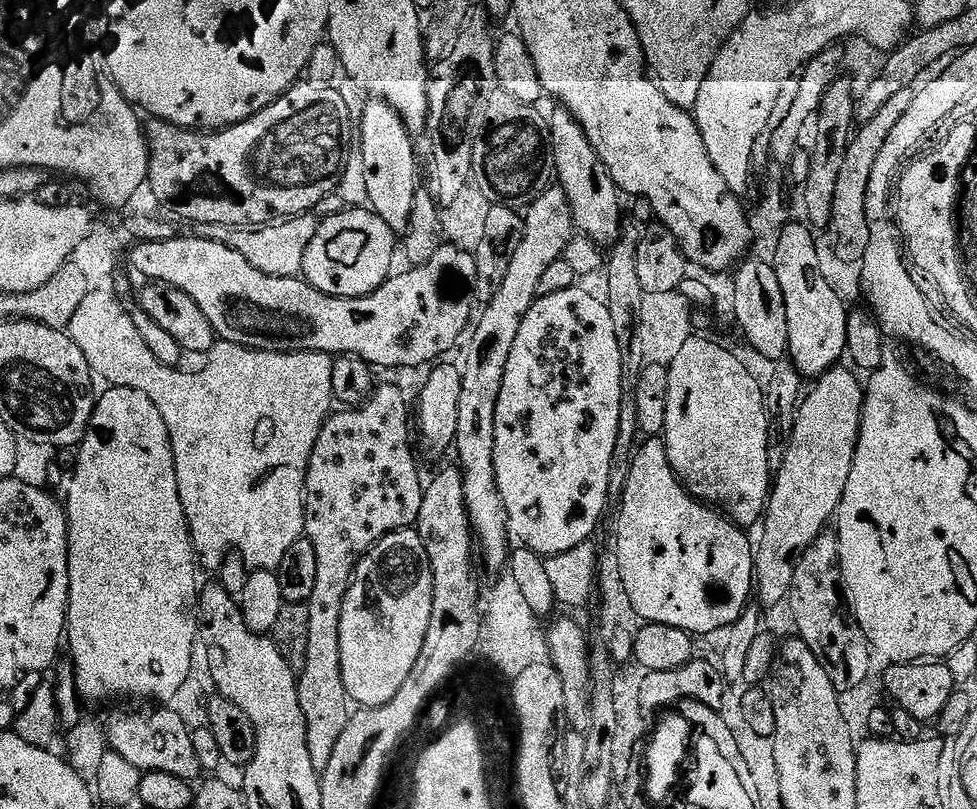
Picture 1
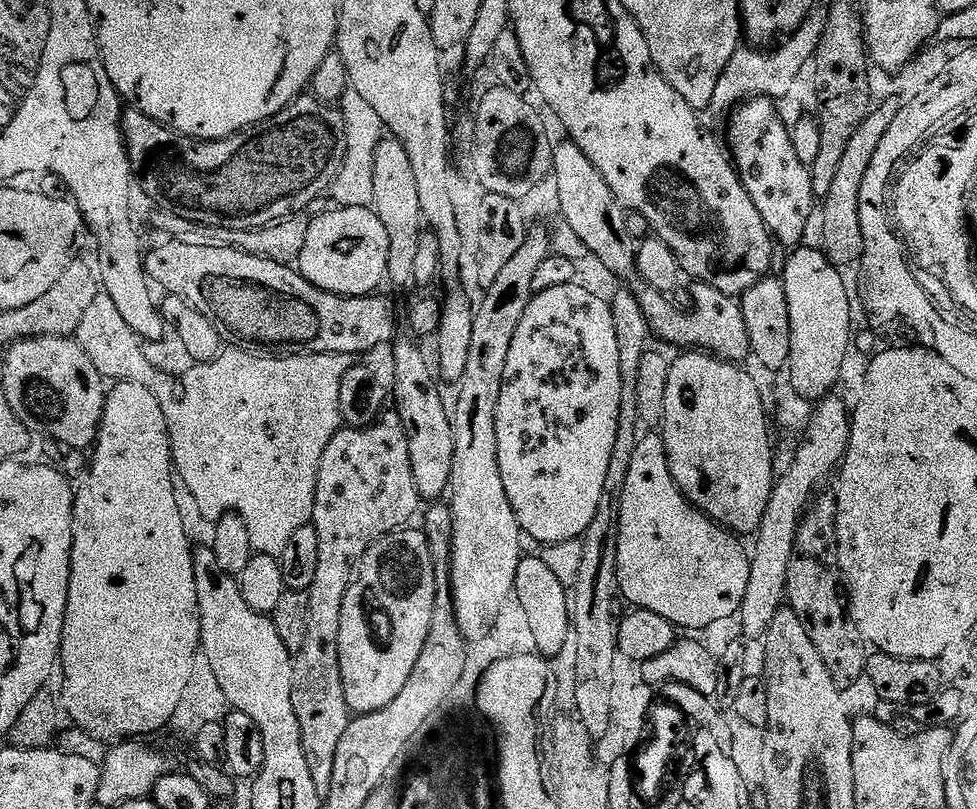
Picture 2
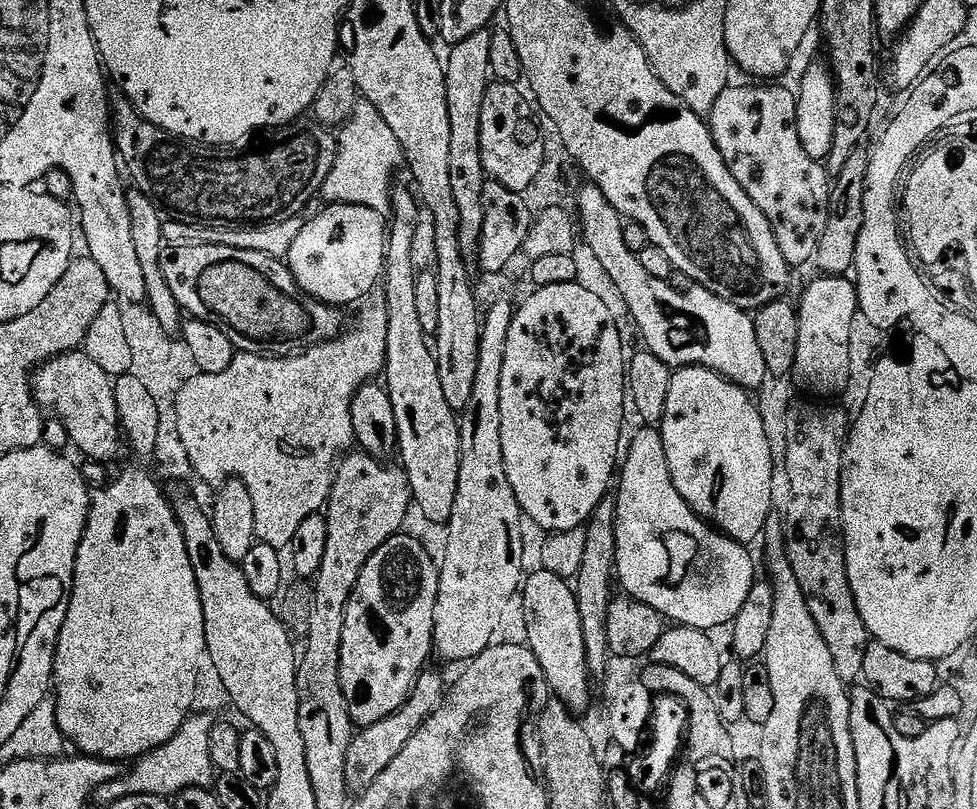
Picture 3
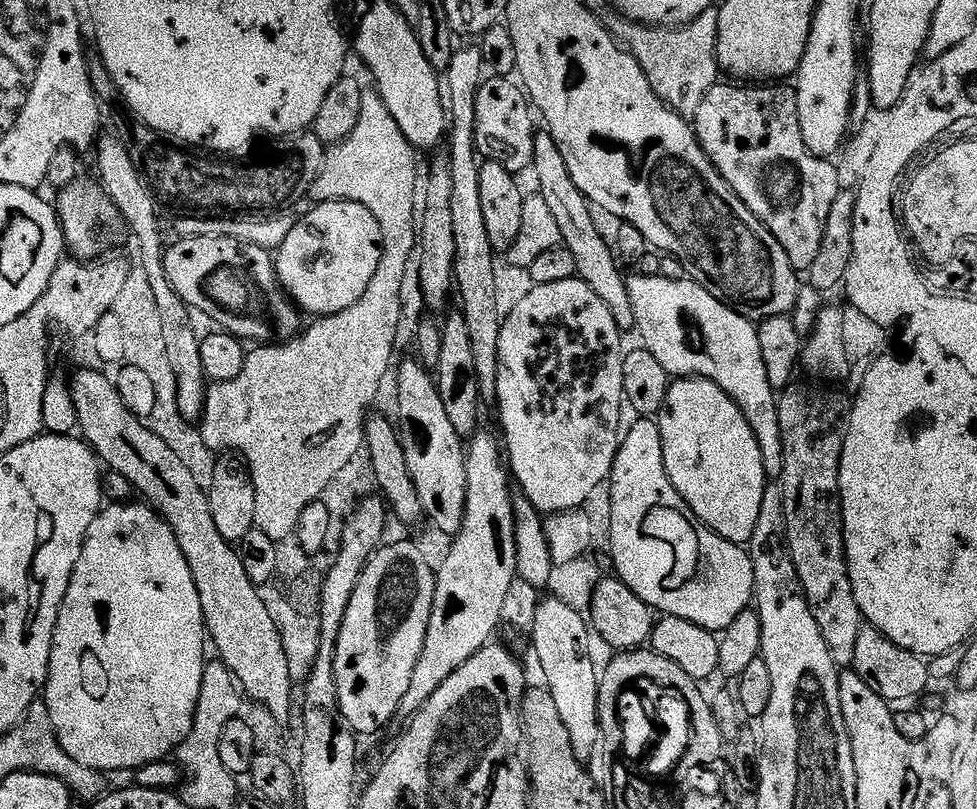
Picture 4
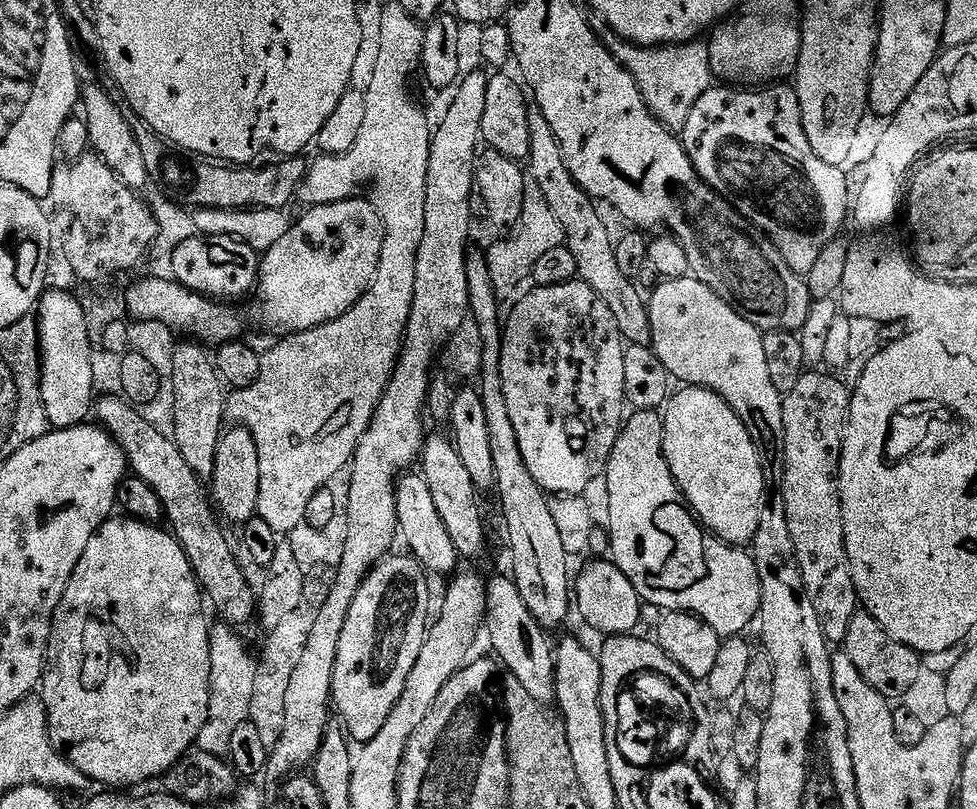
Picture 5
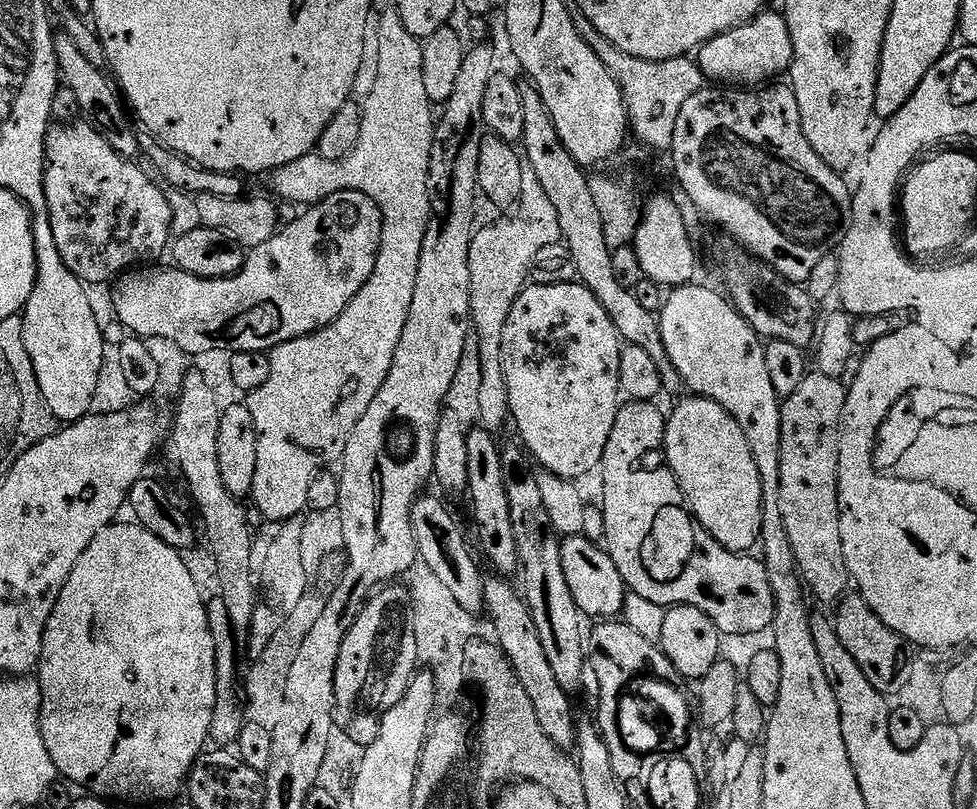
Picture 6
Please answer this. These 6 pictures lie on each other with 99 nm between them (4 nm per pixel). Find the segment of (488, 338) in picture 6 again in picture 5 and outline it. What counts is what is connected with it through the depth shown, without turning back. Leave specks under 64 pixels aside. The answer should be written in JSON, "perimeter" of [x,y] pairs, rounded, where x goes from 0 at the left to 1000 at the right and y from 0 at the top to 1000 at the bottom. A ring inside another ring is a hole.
{"perimeter":[[[545,214],[536,216],[535,265],[532,276],[525,286],[526,292],[516,299],[510,299],[498,308],[498,328],[502,329],[502,344],[509,358],[526,356],[545,337],[546,326],[551,324],[562,309],[577,302],[577,286],[570,267],[563,257],[554,231],[547,222]]]}

